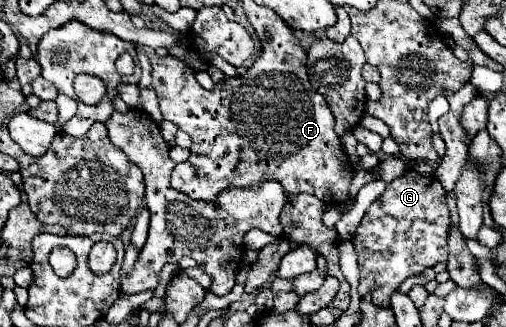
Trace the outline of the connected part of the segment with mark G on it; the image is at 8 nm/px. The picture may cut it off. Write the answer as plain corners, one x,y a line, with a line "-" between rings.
409,169
405,175
397,177
395,181
387,183
385,193
367,209
355,237
353,247
359,257
359,295
367,295
371,291
375,305
389,307
391,293
397,291
397,287
413,277
423,273
425,269
433,267
439,261
447,261
447,231
449,231
449,209
445,203
445,189
439,183
435,175
421,175
415,169

